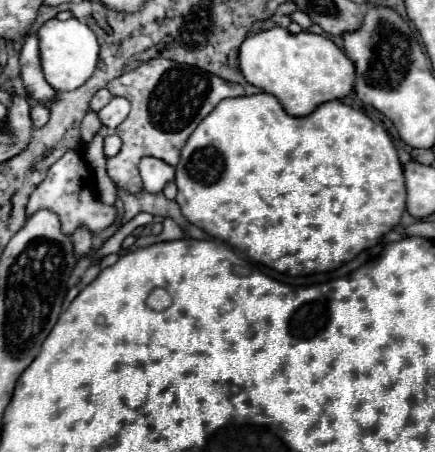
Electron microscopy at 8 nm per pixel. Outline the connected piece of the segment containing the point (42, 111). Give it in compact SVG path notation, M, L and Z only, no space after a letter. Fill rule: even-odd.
M42 102L36 104L36 106L32 108L30 116L32 116L34 128L42 128L46 122L48 122L48 118L50 118L50 108L48 108L48 104L42 104Z

